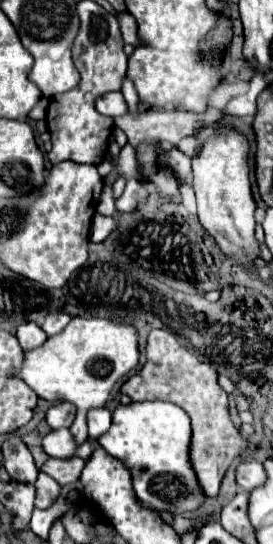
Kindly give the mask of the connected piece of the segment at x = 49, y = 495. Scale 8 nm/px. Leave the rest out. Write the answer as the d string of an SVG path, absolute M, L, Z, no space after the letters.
M44 472L38 474L34 486L36 486L36 502L34 502L36 508L50 508L62 490L62 486Z

